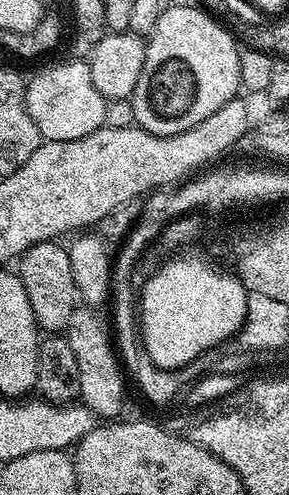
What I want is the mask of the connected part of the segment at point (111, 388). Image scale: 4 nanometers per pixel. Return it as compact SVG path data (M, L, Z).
M90 306L75 307L70 324L66 327L65 337L72 346L72 354L76 354L76 366L80 366L80 400L95 417L114 418L122 408L122 399L126 396L124 368L120 363L119 353L112 343L112 332L97 316Z

